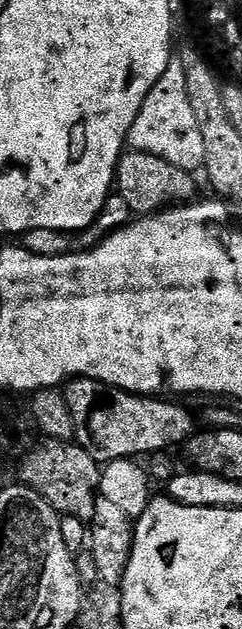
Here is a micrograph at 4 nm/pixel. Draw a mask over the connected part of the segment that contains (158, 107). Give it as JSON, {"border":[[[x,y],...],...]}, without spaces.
{"border":[[[173,59],[162,79],[158,79],[150,95],[146,95],[146,103],[142,103],[142,111],[138,111],[134,127],[130,127],[128,145],[137,153],[158,155],[158,159],[166,159],[166,163],[174,163],[174,167],[203,170],[206,143],[202,139],[202,127],[198,127],[198,115],[194,115],[194,103],[190,103],[183,60]]]}

